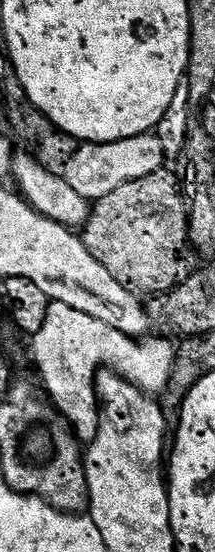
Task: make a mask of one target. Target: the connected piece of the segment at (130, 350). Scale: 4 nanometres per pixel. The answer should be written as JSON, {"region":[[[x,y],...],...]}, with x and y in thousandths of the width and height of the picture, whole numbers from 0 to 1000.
{"region":[[[228,545],[214,580],[195,594],[144,607],[149,649],[167,654],[167,670],[205,690],[200,712],[219,716],[260,745],[316,763],[316,770],[349,792],[377,803],[405,804],[437,797],[465,766],[465,739],[447,719],[447,679],[498,667],[623,696],[693,717],[758,714],[772,696],[791,688],[791,674],[819,656],[823,629],[781,620],[763,609],[688,609],[665,618],[586,609],[549,601],[549,594],[512,594],[512,587],[474,587],[474,580],[437,580],[437,572],[400,572],[400,565],[363,565],[363,558],[326,558],[326,551]]]}

